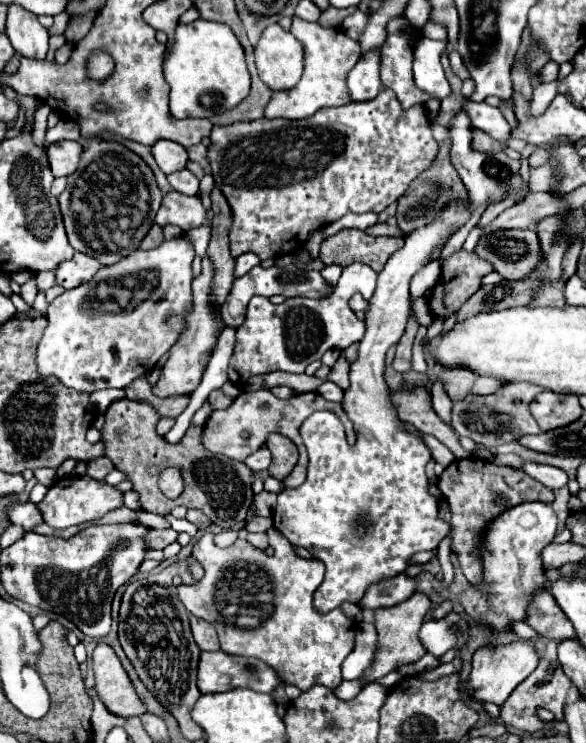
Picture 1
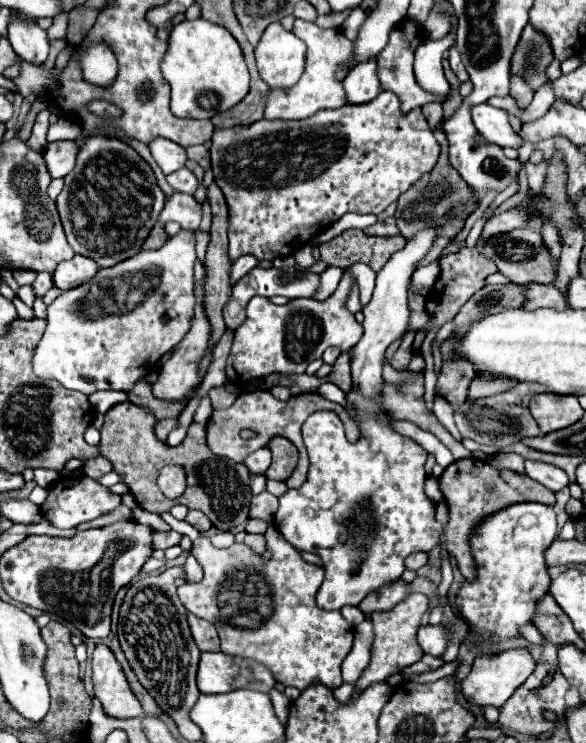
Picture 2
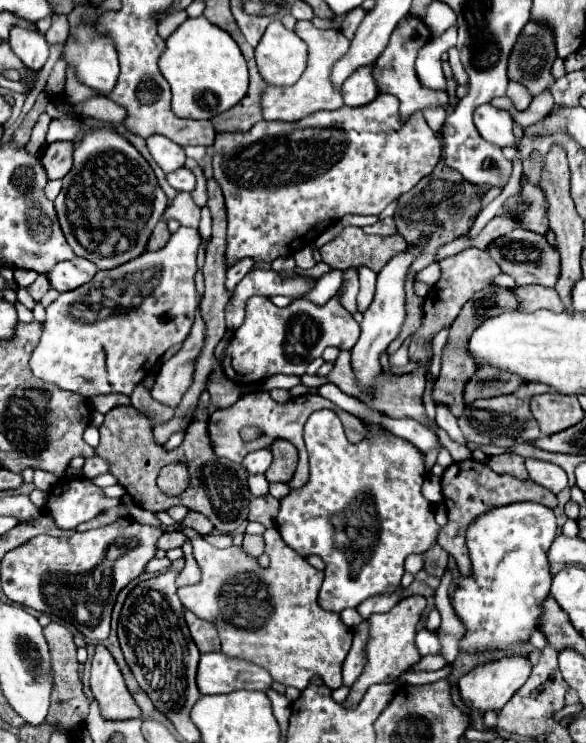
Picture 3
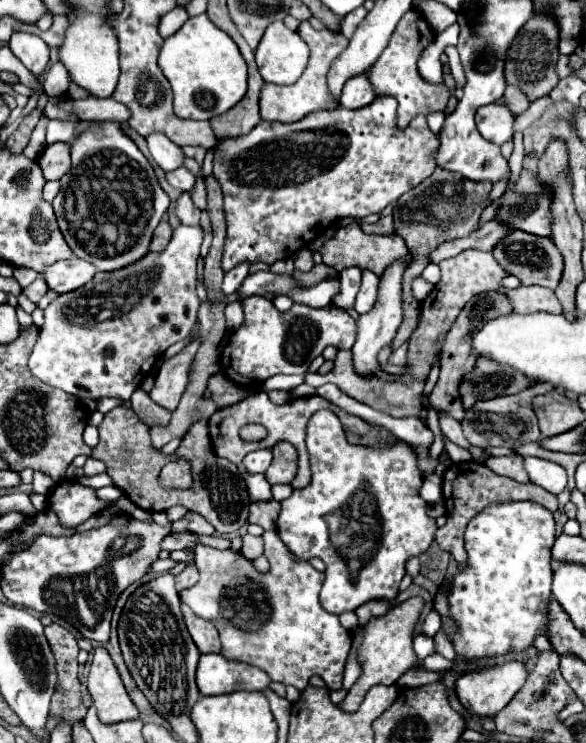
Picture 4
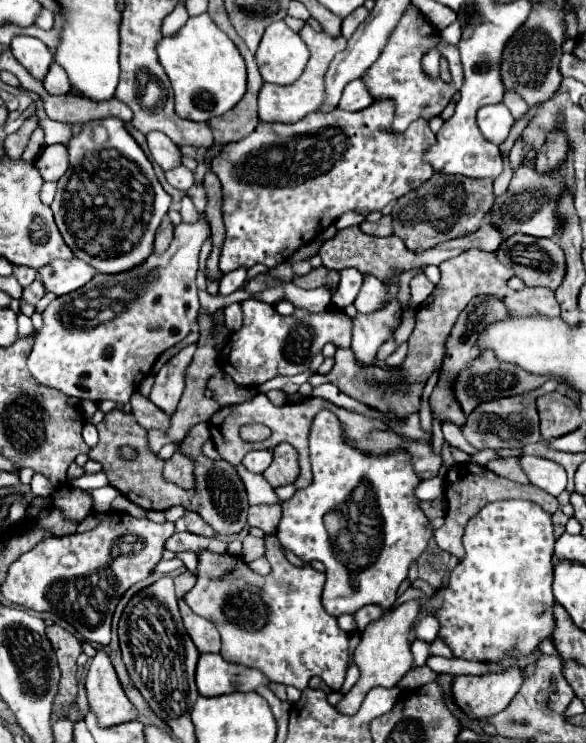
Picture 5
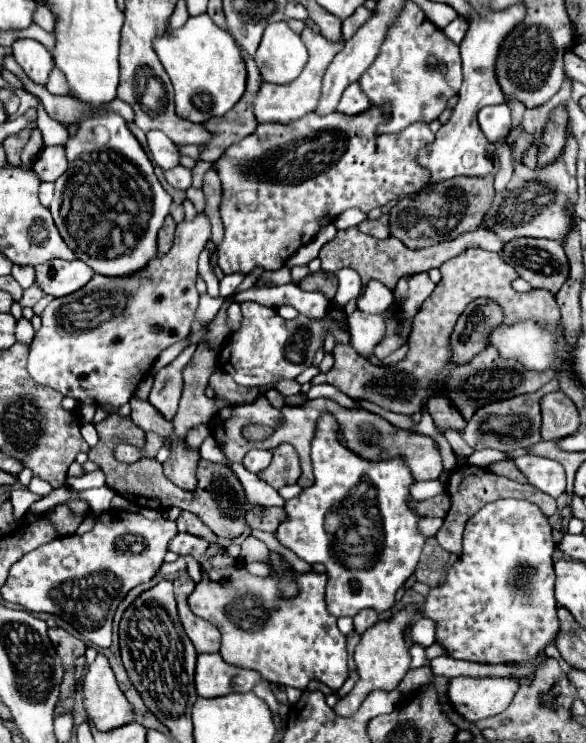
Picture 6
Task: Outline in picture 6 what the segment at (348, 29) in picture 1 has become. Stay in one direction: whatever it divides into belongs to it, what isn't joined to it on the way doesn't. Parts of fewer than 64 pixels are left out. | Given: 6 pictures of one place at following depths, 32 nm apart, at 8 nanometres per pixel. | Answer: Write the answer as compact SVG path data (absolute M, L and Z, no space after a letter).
M360 6L352 16L348 16L344 22L342 22L342 38L344 40L350 40L354 36L354 32L372 16L370 10L366 10L364 6Z

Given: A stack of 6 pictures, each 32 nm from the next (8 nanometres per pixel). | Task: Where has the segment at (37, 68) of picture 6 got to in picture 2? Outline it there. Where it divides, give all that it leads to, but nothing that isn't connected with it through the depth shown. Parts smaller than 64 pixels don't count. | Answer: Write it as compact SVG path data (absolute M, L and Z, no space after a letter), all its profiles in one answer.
M12 12L12 22L8 24L8 40L14 48L14 52L34 64L42 64L48 56L48 34L38 26L36 20L24 18L24 14Z

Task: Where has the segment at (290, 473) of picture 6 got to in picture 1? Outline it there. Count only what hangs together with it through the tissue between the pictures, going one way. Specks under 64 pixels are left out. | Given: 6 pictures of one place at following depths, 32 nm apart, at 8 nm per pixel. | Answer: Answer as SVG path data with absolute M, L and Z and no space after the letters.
M270 434L268 440L266 440L266 446L272 452L272 464L270 464L268 472L274 478L282 480L296 466L296 462L298 462L298 450L296 450L294 442L288 440L282 434Z

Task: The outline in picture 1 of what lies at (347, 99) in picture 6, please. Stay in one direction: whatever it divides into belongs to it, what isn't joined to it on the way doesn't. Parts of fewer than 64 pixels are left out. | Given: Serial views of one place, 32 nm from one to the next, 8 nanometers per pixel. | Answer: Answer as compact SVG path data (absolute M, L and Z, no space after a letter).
M380 48L364 54L348 74L348 90L352 100L372 100L382 88L380 82Z

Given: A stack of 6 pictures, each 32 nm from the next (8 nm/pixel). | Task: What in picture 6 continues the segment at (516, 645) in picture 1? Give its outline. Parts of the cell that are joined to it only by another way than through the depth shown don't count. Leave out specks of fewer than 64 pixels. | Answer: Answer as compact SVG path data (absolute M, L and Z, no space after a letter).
M518 676L508 678L452 678L448 698L470 722L500 714L520 686Z

